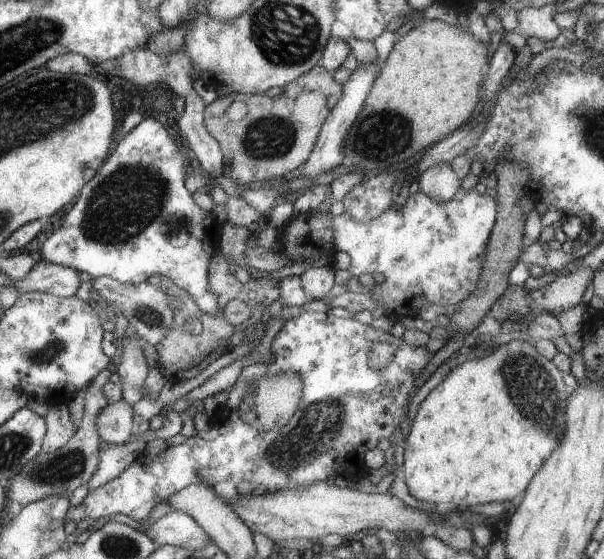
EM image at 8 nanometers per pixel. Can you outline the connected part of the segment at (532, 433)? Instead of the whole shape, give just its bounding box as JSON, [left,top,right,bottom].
[402,340,571,511]

